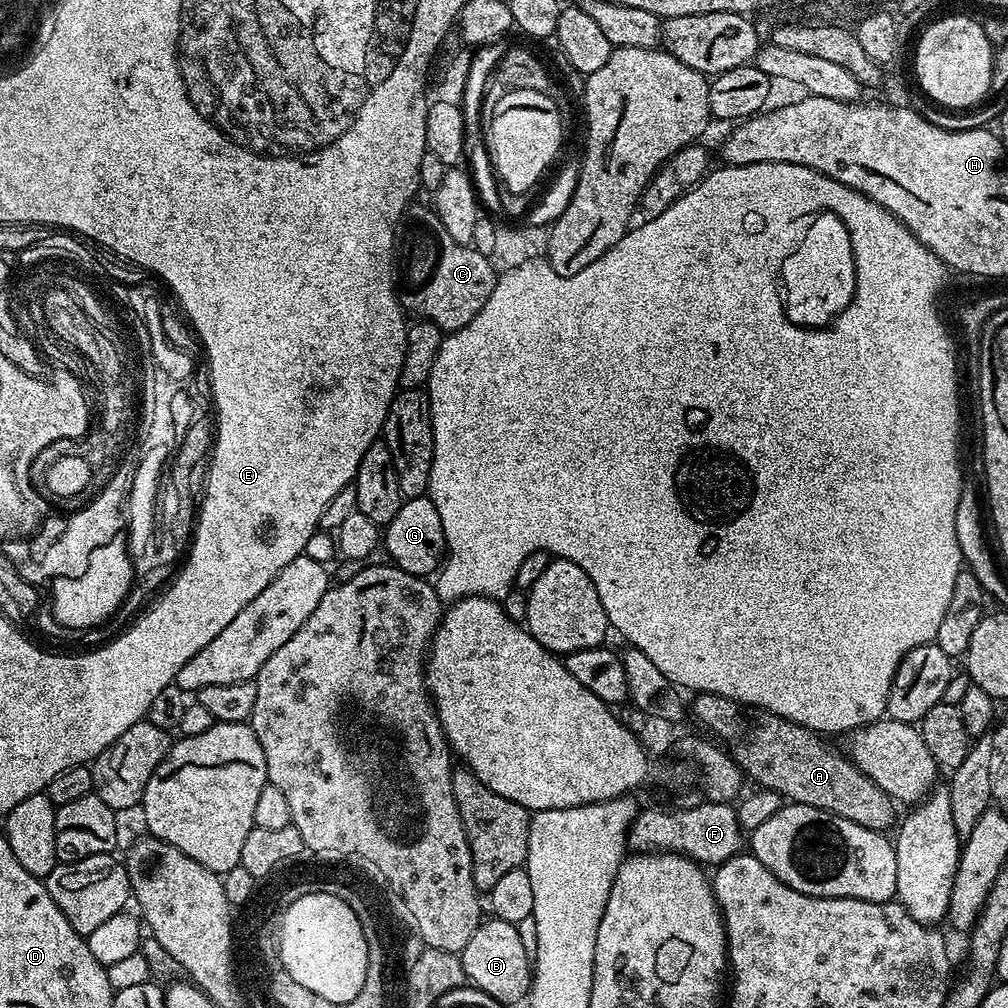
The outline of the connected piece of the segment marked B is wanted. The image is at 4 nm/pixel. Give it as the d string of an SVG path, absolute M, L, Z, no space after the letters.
M485 919L466 942L466 946L458 954L462 966L468 975L468 984L473 988L480 988L490 998L512 1006L525 999L532 990L533 961L530 959L530 948L524 945L520 937L521 929L517 925L497 920Z

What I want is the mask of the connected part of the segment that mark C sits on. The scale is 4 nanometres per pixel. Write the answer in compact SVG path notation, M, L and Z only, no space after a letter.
M445 232L442 241L444 255L439 272L423 295L424 300L428 300L428 304L424 304L423 319L436 324L441 333L447 334L466 326L466 322L470 322L470 318L474 318L474 314L486 306L486 298L490 298L494 290L498 273L492 268L489 257L483 256L478 249L454 242L454 238Z

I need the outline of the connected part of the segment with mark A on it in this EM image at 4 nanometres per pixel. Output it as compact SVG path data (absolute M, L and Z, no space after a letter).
M701 692L691 698L690 716L709 732L709 737L723 745L743 775L749 781L757 780L760 788L774 790L793 804L833 812L850 822L858 822L858 826L866 826L866 830L887 833L897 823L897 805L892 797L862 774L841 749L839 752L831 748L821 733L718 694Z

